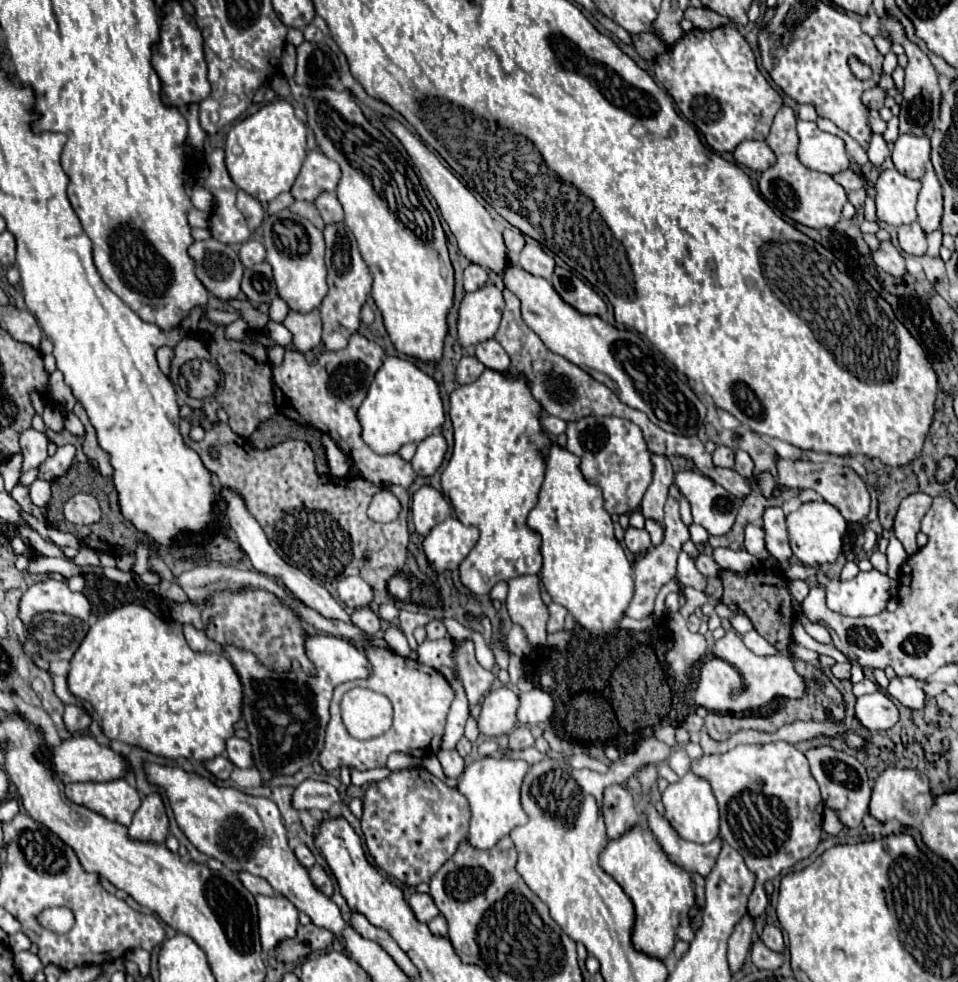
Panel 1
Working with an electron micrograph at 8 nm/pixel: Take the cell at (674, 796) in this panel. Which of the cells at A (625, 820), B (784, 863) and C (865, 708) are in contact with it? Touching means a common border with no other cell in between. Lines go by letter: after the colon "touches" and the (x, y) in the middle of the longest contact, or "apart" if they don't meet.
A: apart
B: touches (713, 795)
C: apart

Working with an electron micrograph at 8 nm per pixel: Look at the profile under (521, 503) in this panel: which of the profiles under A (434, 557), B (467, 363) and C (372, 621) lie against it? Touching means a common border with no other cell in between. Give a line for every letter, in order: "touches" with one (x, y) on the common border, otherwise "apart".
A: touches (476, 541)
B: touches (473, 380)
C: apart

